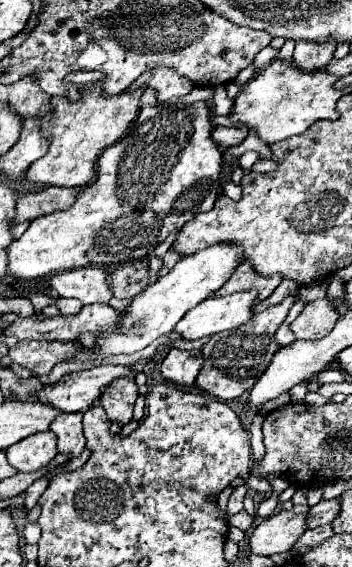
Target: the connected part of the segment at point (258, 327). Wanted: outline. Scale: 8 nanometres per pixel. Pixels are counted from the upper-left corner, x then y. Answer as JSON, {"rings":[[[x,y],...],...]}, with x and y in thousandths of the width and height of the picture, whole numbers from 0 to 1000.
{"rings":[[[815,522],[804,533],[759,543],[753,550],[736,550],[713,571],[599,593],[594,603],[571,617],[582,642],[554,677],[588,695],[628,705],[668,705],[690,698],[702,688],[713,688],[730,667],[741,663],[741,656],[753,656],[753,649],[764,646],[776,624],[793,617],[781,603],[781,586],[798,575],[798,568],[815,561],[832,533],[838,533],[838,522]]]}

